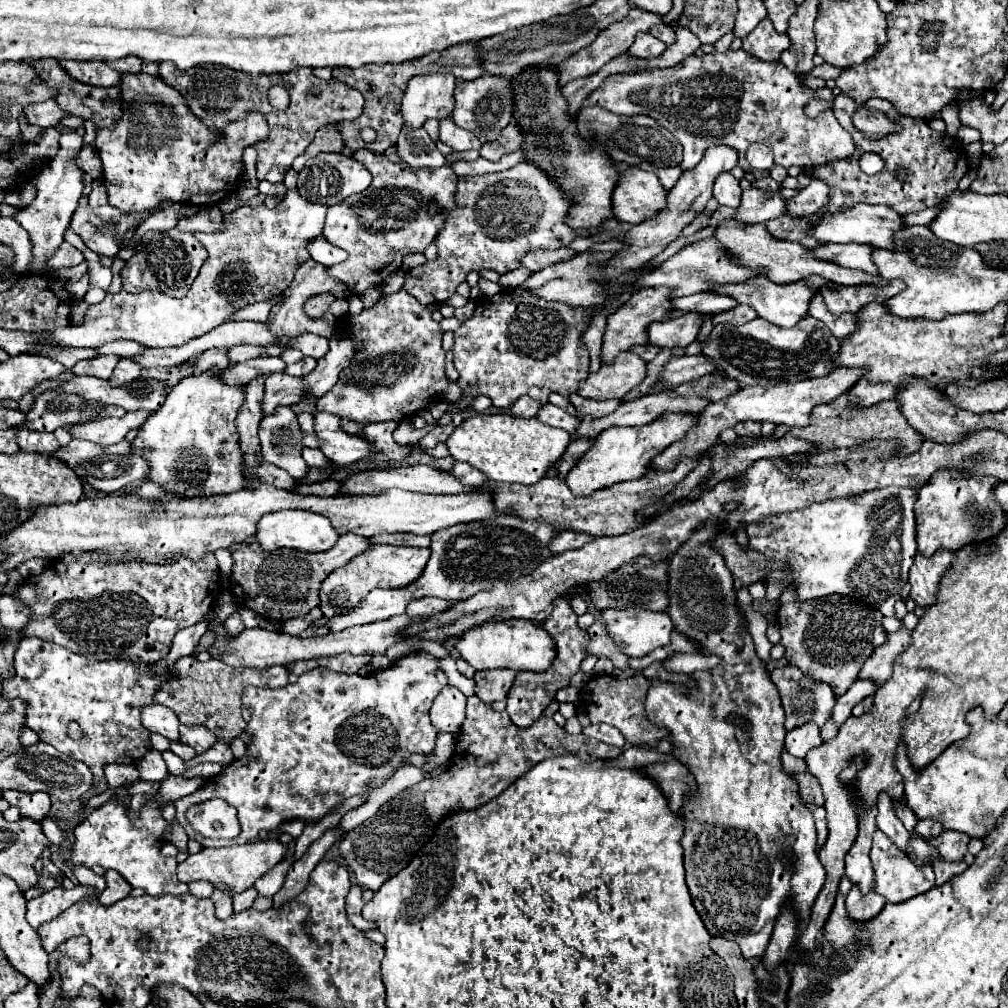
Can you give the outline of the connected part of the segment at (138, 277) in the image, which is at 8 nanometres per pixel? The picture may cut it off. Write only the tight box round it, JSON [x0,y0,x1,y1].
[121,227,207,299]

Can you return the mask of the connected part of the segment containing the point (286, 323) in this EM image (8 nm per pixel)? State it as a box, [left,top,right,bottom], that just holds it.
[267,261,349,339]

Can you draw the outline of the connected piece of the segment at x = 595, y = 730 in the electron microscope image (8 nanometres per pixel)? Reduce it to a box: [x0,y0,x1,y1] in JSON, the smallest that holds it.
[583,723,625,747]

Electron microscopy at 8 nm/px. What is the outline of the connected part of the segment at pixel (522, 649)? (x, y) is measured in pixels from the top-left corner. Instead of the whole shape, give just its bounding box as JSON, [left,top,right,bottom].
[455,619,555,673]

